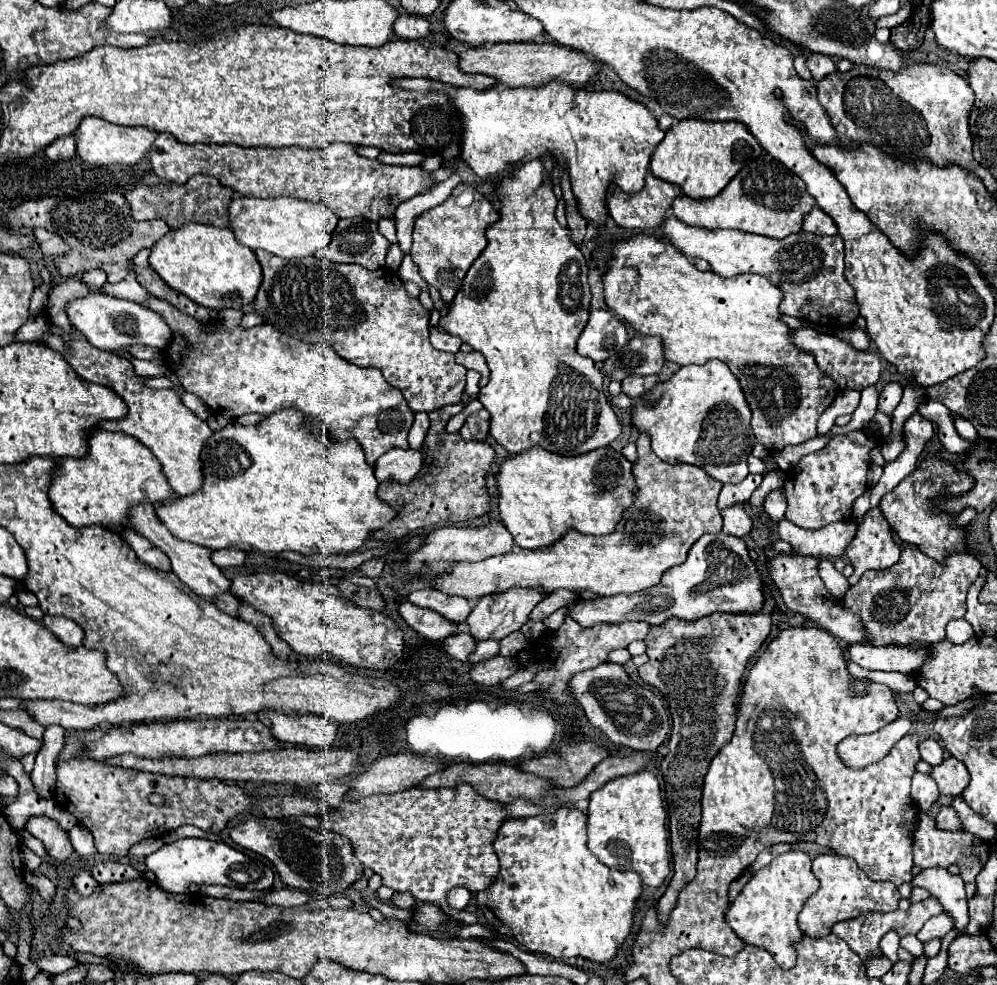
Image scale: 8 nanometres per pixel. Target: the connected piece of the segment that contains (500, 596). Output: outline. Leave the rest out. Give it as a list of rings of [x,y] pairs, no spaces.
[[[508,589],[504,593],[494,593],[488,597],[482,597],[478,601],[478,605],[472,609],[472,613],[468,615],[468,631],[474,639],[482,641],[482,639],[504,639],[506,635],[518,631],[526,621],[530,611],[544,599],[548,597],[548,593],[544,593],[544,589]]]

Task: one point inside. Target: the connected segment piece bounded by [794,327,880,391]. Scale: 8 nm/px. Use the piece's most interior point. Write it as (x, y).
(852, 369)

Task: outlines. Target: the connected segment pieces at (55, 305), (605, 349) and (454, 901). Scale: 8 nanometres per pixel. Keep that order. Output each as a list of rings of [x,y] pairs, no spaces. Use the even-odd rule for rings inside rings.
[[[68,279],[64,283],[58,283],[52,287],[52,293],[48,297],[48,305],[46,311],[50,315],[50,319],[54,321],[56,327],[60,327],[64,333],[72,333],[72,327],[66,327],[66,303],[74,297],[84,297],[88,295],[88,287],[82,285],[76,279]]]
[[[608,309],[590,311],[590,321],[578,339],[578,353],[596,363],[606,361],[628,343],[624,323]]]
[[[454,887],[448,891],[448,905],[454,907],[454,909],[464,909],[470,901],[470,891],[468,889],[460,889],[460,887]]]

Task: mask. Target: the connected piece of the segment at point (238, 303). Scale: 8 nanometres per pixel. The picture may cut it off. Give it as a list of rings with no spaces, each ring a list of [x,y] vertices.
[[[188,223],[164,235],[150,253],[152,269],[178,293],[184,293],[208,309],[242,309],[254,301],[262,283],[262,269],[252,249],[240,245],[234,233],[224,227]]]

